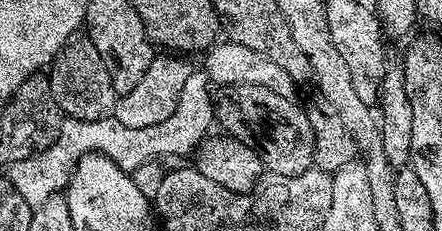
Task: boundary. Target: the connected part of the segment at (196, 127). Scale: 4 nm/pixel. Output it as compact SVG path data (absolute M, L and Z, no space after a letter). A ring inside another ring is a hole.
M196 69L185 81L176 103L174 113L165 121L149 127L131 128L123 125L114 116L102 118L98 122L84 122L65 116L56 141L48 149L31 154L34 159L42 159L42 155L50 155L54 151L54 163L62 167L66 178L72 176L80 159L89 154L101 154L108 158L122 171L133 172L140 165L155 162L160 157L170 155L186 155L195 150L207 136L206 132L213 128L216 119L216 103L212 84L204 69Z

